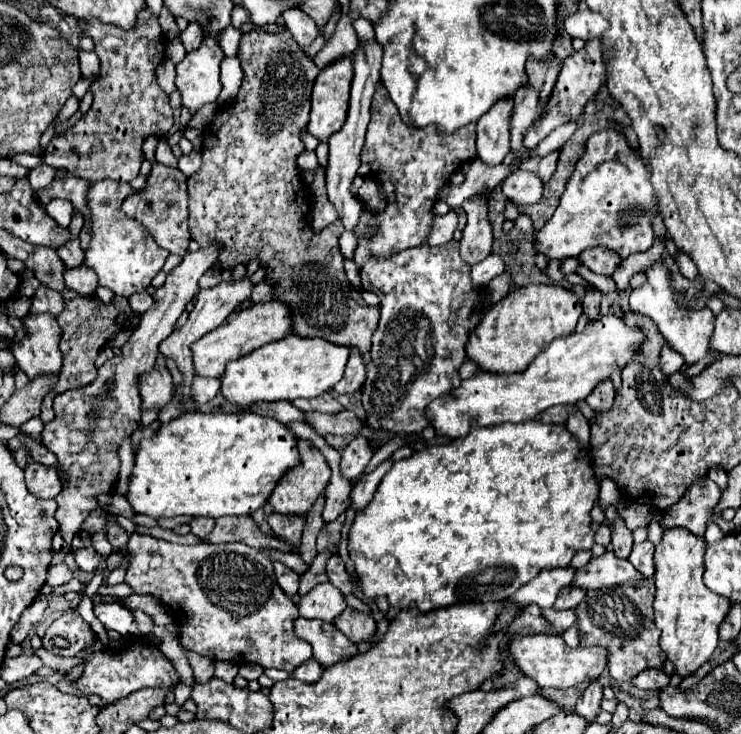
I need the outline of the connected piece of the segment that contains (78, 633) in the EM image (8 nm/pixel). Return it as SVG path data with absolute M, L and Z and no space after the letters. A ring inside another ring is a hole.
M65 613L49 625L43 637L43 647L61 657L77 657L95 641L95 631L81 619L81 615Z

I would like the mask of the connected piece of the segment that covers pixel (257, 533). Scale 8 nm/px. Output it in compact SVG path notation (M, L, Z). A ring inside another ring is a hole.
M225 517L217 519L215 529L207 535L207 543L227 543L227 541L241 541L245 545L257 547L257 549L275 549L281 553L297 553L297 549L291 549L291 545L283 543L283 539L277 539L275 535L261 533L259 525L249 517Z

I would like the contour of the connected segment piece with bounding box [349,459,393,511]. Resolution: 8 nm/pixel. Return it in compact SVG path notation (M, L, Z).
M391 459L383 461L373 473L363 475L363 479L353 487L349 499L351 499L351 507L353 507L355 511L361 511L361 509L365 509L365 507L369 505L369 501L373 499L373 493L377 491L377 487L379 487L383 475L391 469L391 465L393 465Z

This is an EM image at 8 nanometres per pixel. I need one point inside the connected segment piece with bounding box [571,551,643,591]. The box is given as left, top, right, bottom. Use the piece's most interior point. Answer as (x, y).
(606, 570)

